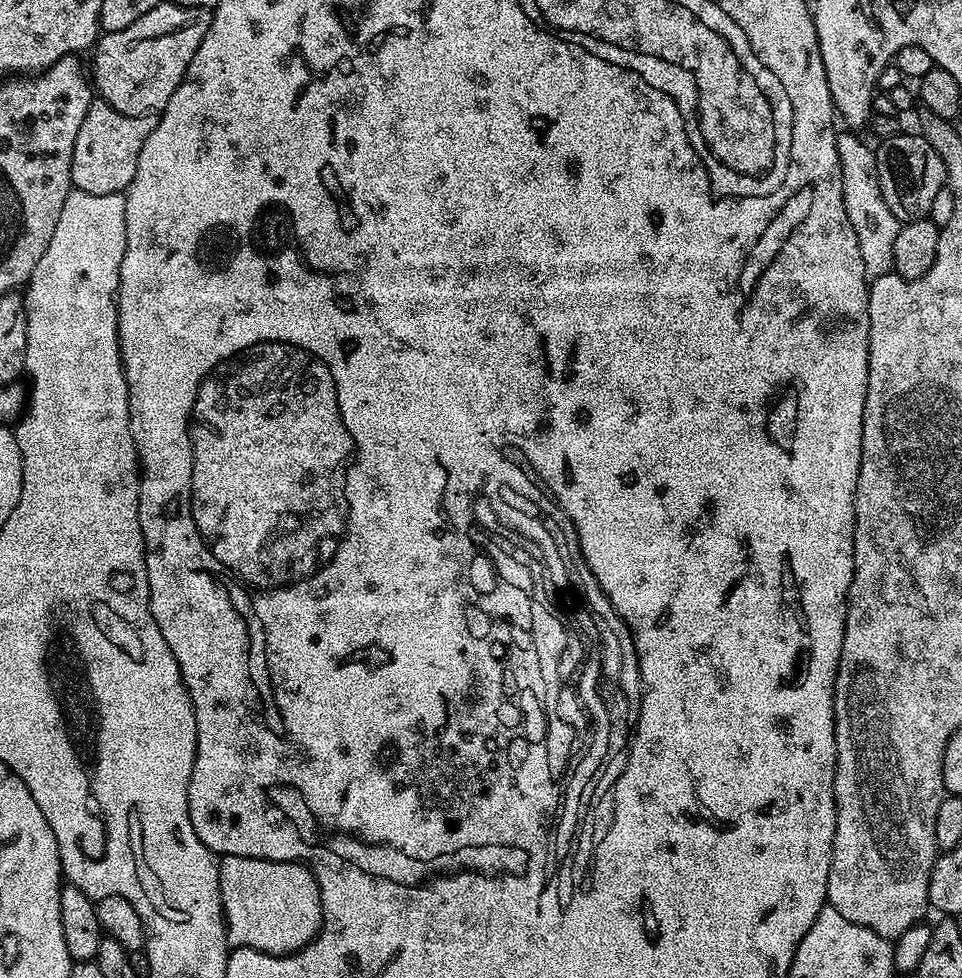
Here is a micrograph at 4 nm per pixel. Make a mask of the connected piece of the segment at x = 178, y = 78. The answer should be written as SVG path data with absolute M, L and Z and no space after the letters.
M161 2L154 6L154 10L142 14L138 22L130 22L126 30L104 32L94 45L96 57L92 60L92 68L90 64L90 76L99 99L127 116L156 116L163 112L174 90L178 90L178 86L184 81L186 70L198 46L202 46L202 38L206 38L206 30L211 21L212 14L207 8L191 8L178 2Z

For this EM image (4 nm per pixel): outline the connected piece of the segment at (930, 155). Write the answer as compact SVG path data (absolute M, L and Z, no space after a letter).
M923 135L886 136L879 141L875 149L878 166L878 182L882 186L882 198L886 198L886 206L901 222L925 219L938 190L946 186L946 173L942 158L924 140Z

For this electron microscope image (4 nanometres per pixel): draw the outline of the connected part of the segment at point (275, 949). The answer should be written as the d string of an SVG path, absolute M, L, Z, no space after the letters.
M220 856L218 863L229 949L251 948L271 956L290 956L320 935L324 924L320 887L307 864L245 856Z

